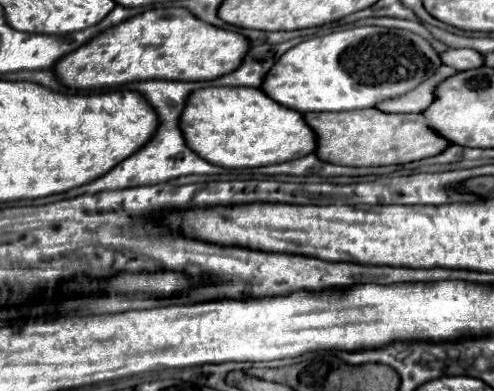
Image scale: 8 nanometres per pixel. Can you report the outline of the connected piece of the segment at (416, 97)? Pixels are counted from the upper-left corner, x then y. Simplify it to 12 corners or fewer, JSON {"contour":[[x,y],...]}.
{"contour":[[441,67],[423,87],[381,103],[381,111],[423,113],[441,81],[457,71]]}

